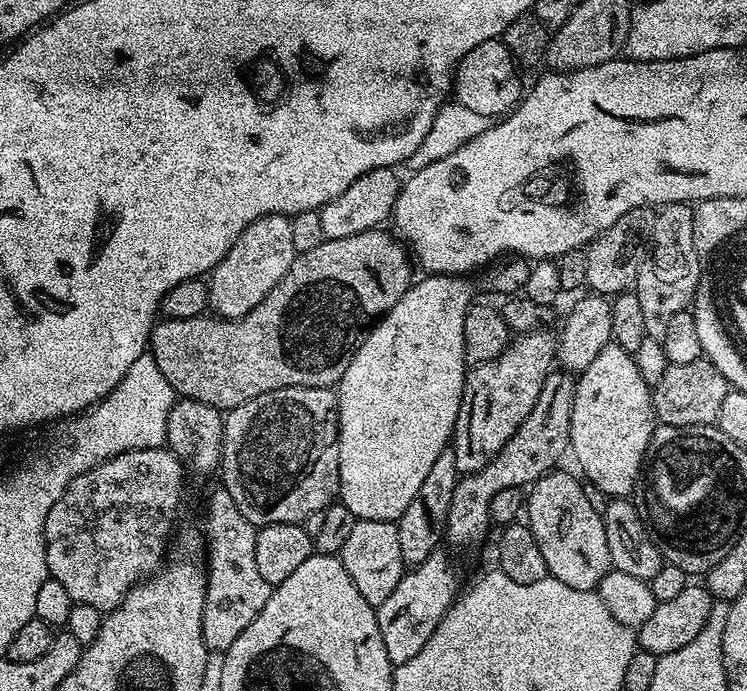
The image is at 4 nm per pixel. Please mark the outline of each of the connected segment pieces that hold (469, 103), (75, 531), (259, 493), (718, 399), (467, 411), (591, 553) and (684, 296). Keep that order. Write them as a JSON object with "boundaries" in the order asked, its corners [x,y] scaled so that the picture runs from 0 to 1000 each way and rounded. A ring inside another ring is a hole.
{"boundaries":[[[[673,56],[645,61],[645,67],[635,67],[635,72],[629,72],[629,78],[624,78],[610,96],[605,117],[609,149],[655,171],[673,171],[699,143],[695,107],[691,85],[683,78]]],[[[224,647],[165,654],[147,661],[146,666],[139,666],[131,674],[126,674],[110,686],[104,686],[104,692],[99,692],[91,699],[83,721],[78,721],[78,726],[72,726],[72,732],[67,732],[67,744],[62,750],[59,783],[62,784],[62,819],[66,835],[83,842],[88,860],[94,860],[94,865],[103,874],[126,877],[133,886],[141,889],[149,886],[151,880],[157,880],[163,871],[163,865],[169,865],[169,860],[178,848],[216,821],[217,812],[221,809],[220,792],[225,787],[225,774],[230,770],[230,757],[236,753],[236,740],[240,738],[241,722],[246,718],[246,687],[249,687],[246,673]]],[[[379,562],[367,564],[361,570],[351,570],[324,588],[309,592],[300,602],[300,650],[295,658],[293,687],[300,687],[297,703],[313,721],[319,738],[339,761],[355,758],[371,758],[372,755],[388,755],[399,758],[408,750],[420,744],[422,740],[431,740],[446,728],[455,715],[455,634],[452,630],[452,573],[444,562]]],[[[948,520],[896,527],[885,550],[873,562],[873,595],[882,612],[897,616],[957,614],[975,566],[977,560],[972,547]]],[[[719,478],[692,485],[665,521],[645,524],[628,531],[621,546],[618,582],[613,588],[610,615],[605,618],[602,647],[608,651],[610,674],[617,685],[639,683],[651,676],[660,663],[683,640],[683,634],[704,611],[704,599],[715,593],[715,582],[720,582],[720,570],[726,570],[726,559],[731,553],[735,538],[740,537],[746,525],[744,499],[746,488],[730,478]]],[[[750,682],[731,683],[711,702],[712,713],[704,718],[704,757],[726,795],[726,808],[731,808],[734,834],[768,854],[790,857],[819,822],[809,748],[784,726],[782,700]]],[[[920,294],[888,297],[877,308],[870,357],[862,382],[854,391],[849,421],[859,443],[865,483],[870,491],[892,489],[892,472],[902,454],[917,450],[930,431],[936,414],[938,381],[929,356],[928,302]]]]}

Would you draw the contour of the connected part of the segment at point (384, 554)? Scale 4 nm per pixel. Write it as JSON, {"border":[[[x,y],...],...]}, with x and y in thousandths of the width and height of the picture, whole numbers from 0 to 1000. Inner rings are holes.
{"border":[[[478,753],[474,768],[463,779],[463,790],[455,797],[455,812],[469,831],[469,842],[479,848],[479,860],[501,877],[517,871],[527,848],[539,836],[544,818],[533,784],[533,767],[522,753]]]}

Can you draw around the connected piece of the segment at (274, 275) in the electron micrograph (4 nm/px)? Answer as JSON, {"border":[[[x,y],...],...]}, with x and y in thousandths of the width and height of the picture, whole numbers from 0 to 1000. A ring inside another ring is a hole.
{"border":[[[352,313],[324,333],[319,350],[308,356],[303,373],[292,379],[276,405],[278,437],[290,459],[301,463],[324,460],[340,449],[340,443],[345,443],[345,437],[351,437],[351,431],[356,431],[356,425],[372,414],[372,408],[378,408],[378,397],[388,391],[399,369],[394,362],[390,326],[390,317],[384,313]]]}

